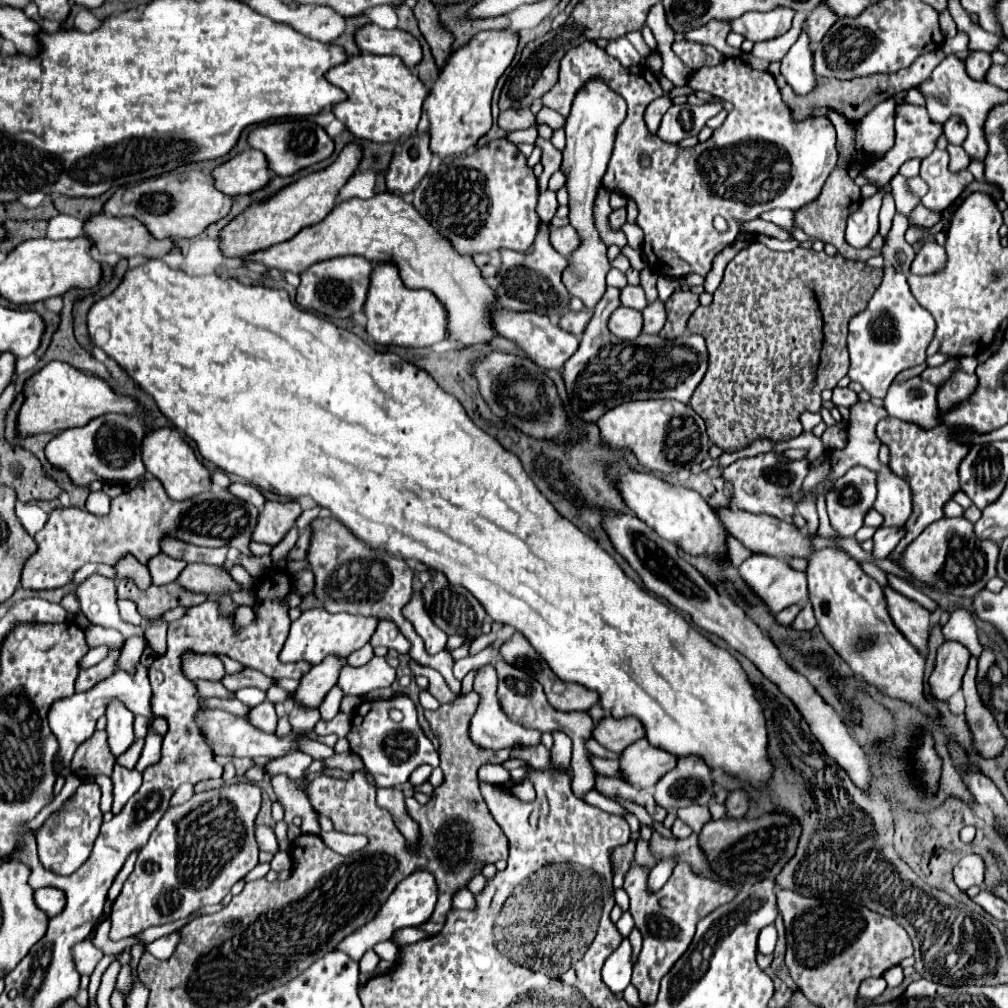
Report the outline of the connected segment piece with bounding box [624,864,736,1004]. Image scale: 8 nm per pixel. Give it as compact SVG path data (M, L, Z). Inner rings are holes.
M678 864L674 868L672 876L668 878L668 882L664 884L664 888L658 890L656 894L650 894L646 890L646 878L648 878L648 868L632 866L624 878L624 890L628 892L629 911L632 914L635 927L641 931L642 938L644 938L642 952L638 954L638 960L634 964L632 984L636 986L642 1004L654 1004L662 976L688 950L694 930L696 930L696 924L706 914L716 910L718 906L730 902L736 896L736 890L718 882L718 880L708 880L708 878L696 876L688 864ZM652 916L656 916L654 924L648 922Z

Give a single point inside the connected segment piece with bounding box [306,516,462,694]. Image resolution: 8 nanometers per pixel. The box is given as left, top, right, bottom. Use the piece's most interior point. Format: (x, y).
(349, 577)

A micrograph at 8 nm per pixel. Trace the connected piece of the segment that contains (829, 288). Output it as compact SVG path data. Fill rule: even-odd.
M752 242L728 262L710 306L698 306L698 294L690 290L676 290L666 300L666 324L658 336L682 336L688 320L688 332L700 334L706 340L708 370L696 394L692 394L690 406L706 422L710 442L724 452L736 452L762 438L774 444L796 438L802 432L800 414L806 410L818 412L822 406L820 392L824 388L832 390L848 374L848 322L866 308L880 282L882 270L868 268L864 262L846 260L840 254L830 258L826 252L812 248L774 252L760 242Z

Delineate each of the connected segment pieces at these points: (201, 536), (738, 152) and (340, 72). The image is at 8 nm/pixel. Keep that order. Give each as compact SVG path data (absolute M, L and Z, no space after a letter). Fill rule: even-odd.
M148 476L146 482L116 496L106 516L96 516L86 508L76 506L52 510L44 528L34 536L38 552L22 570L22 586L30 590L58 588L68 584L72 574L84 564L102 562L112 566L126 552L134 554L142 564L146 564L148 558L160 552L160 538L166 532L196 546L234 546L244 556L252 556L248 546L256 520L258 510L252 504L232 496L228 490L210 490L176 502L164 494L162 484L154 476Z
M586 42L576 48L570 48L560 64L560 78L554 84L552 90L548 90L542 96L544 106L556 110L564 118L570 114L572 100L576 94L586 86L592 78L600 78L612 88L616 94L620 94L628 104L628 114L620 128L616 130L614 150L612 158L608 162L608 170L602 178L602 186L606 190L616 190L620 194L628 194L638 204L638 218L636 224L644 230L644 242L642 252L650 268L660 276L670 278L682 278L686 274L700 274L706 276L712 268L712 258L724 248L734 242L734 238L740 232L740 224L758 218L766 210L774 208L790 208L798 210L812 202L822 186L828 174L836 166L836 130L832 122L826 116L810 116L800 122L792 118L792 110L784 104L780 90L776 88L776 82L772 74L754 70L746 66L740 58L724 58L714 68L700 68L694 70L688 76L688 86L692 90L702 90L714 96L722 96L726 102L732 104L732 110L728 112L728 118L720 128L714 130L714 134L706 142L698 142L692 148L680 148L678 144L662 142L658 136L650 134L644 124L644 110L646 106L660 96L660 84L654 72L648 66L632 66L624 68L616 58L612 58L604 48L600 48L596 42ZM720 214L728 220L730 230L724 234L718 234L712 228L712 218Z
M354 54L346 62L330 68L326 80L346 92L346 100L332 106L332 114L356 136L372 142L394 142L398 138L408 138L416 132L422 102L428 88L416 74L412 74L398 56L374 56L374 54Z

